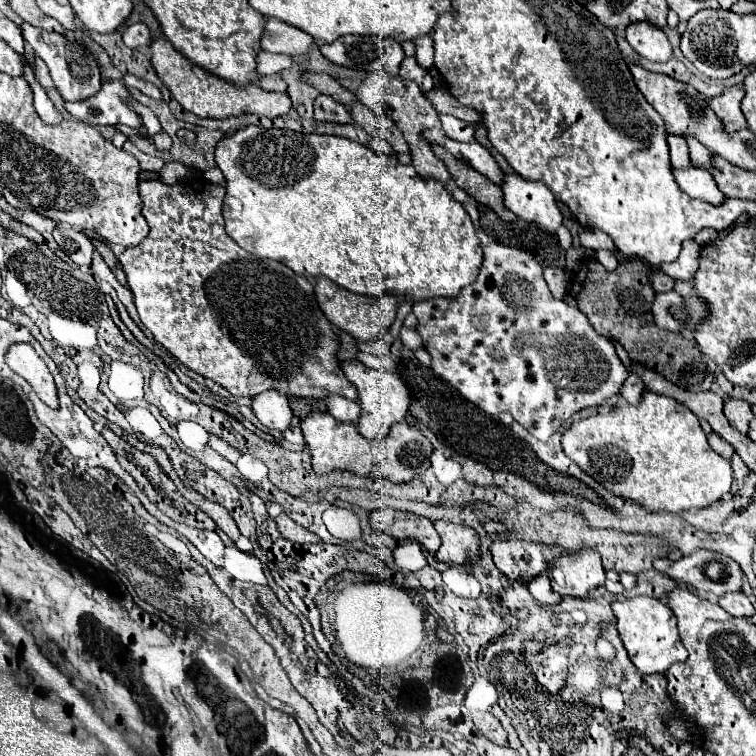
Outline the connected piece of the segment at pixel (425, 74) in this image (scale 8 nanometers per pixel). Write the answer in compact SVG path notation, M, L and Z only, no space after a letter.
M405 57L403 63L401 63L401 73L399 73L403 79L409 79L409 81L415 81L419 85L419 89L423 93L431 91L433 89L433 79L429 75L429 71L425 71L423 67L417 65L415 57Z

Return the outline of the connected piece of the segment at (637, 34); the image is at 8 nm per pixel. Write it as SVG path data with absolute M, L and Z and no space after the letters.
M647 21L629 25L625 39L641 57L645 57L649 61L669 61L673 55L671 43L669 43L667 35L663 33L663 29L651 25Z

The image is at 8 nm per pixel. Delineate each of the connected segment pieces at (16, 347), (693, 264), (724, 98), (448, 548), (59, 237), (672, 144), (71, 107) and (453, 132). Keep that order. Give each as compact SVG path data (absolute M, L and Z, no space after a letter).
M13 343L7 349L5 361L13 373L23 377L33 387L33 391L45 405L53 409L59 407L53 375L49 373L47 365L41 361L41 357L37 357L35 349L29 343Z
M685 241L681 255L671 265L661 265L661 271L683 281L693 281L695 273L699 271L699 259L701 259L701 247L695 245L695 241Z
M731 87L723 95L709 99L709 105L713 107L713 111L719 115L719 119L725 123L725 129L729 131L739 131L747 127L745 115L741 111L743 97L745 97L743 87Z
M435 521L435 529L441 537L441 547L439 553L435 553L437 561L449 563L449 565L463 565L471 567L479 563L479 547L481 547L481 537L475 529L449 523L449 521Z
M59 223L53 229L53 239L59 243L59 247L71 257L73 263L77 265L91 265L91 255L95 251L93 243L87 239L85 233L75 231L73 227Z
M669 135L669 149L671 149L671 165L675 169L687 169L691 167L691 157L689 157L689 147L683 137Z
M107 79L103 81L95 97L74 103L66 102L65 109L83 123L91 125L125 123L133 129L139 129L143 125L143 119L137 111L129 107L129 101L131 101L129 89L117 79Z
M441 115L441 125L443 125L443 131L447 133L447 137L451 137L455 141L463 141L463 143L475 141L475 127L467 125L465 121L461 121L453 115Z

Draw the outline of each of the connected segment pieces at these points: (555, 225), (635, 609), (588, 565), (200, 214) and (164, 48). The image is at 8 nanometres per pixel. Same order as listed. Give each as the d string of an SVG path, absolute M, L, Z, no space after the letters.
M507 173L501 189L507 209L511 209L523 221L541 225L551 233L561 227L563 215L557 209L553 193L543 183L527 181L515 173Z
M631 597L611 603L611 609L617 619L619 637L629 653L629 659L641 673L665 673L673 663L687 659L687 649L683 647L675 615L653 597Z
M579 551L567 553L557 559L551 571L547 571L551 579L551 587L561 597L587 597L589 591L601 587L605 583L605 571L601 565L601 557L595 551Z
M159 179L139 183L143 217L151 231L141 245L127 247L121 255L121 267L133 293L133 303L141 323L153 333L155 341L171 351L191 371L213 379L231 395L255 397L275 389L285 397L325 399L339 395L357 401L357 389L343 375L337 359L339 337L321 313L313 283L295 275L279 261L263 261L243 251L223 227L225 187L211 185L205 179L189 181L185 187L167 187Z
M153 39L149 49L151 49L151 65L157 71L163 85L183 105L185 111L191 111L199 117L225 119L225 117L237 117L237 115L243 115L243 113L279 117L279 115L287 115L293 109L293 103L291 103L287 93L265 91L259 85L247 85L243 89L235 89L231 83L207 73L205 69L199 69L189 59L179 55L167 39Z

